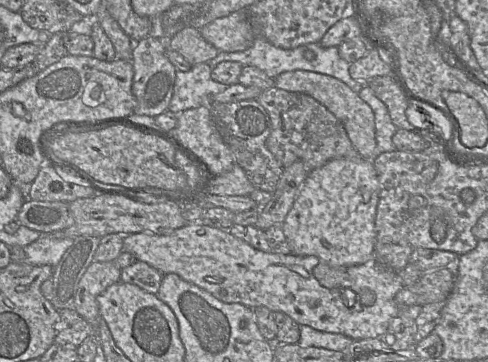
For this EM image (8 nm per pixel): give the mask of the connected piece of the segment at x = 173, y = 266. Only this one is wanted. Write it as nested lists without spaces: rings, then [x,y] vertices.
[[[187,223],[167,235],[154,233],[124,235],[122,251],[129,252],[136,260],[147,263],[162,275],[177,274],[224,303],[240,303],[252,309],[264,306],[274,313],[287,314],[299,325],[307,325],[322,332],[342,334],[354,341],[380,338],[399,311],[395,296],[403,287],[400,272],[386,267],[374,257],[364,264],[345,267],[350,275],[349,287],[338,290],[327,289],[315,278],[314,269],[320,261],[316,256],[262,252],[233,236],[229,230],[203,224]]]

